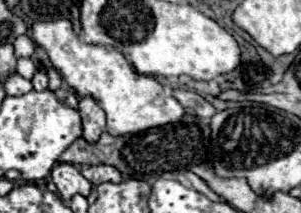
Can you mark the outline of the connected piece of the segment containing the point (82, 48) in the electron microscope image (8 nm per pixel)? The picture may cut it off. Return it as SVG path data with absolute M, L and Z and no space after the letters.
M39 21L33 25L31 37L47 51L53 67L63 73L65 81L77 91L77 95L89 95L101 105L107 113L109 135L133 135L145 129L177 123L187 113L175 97L165 95L163 85L155 77L135 73L121 53L107 51L101 45L81 43L69 21Z

